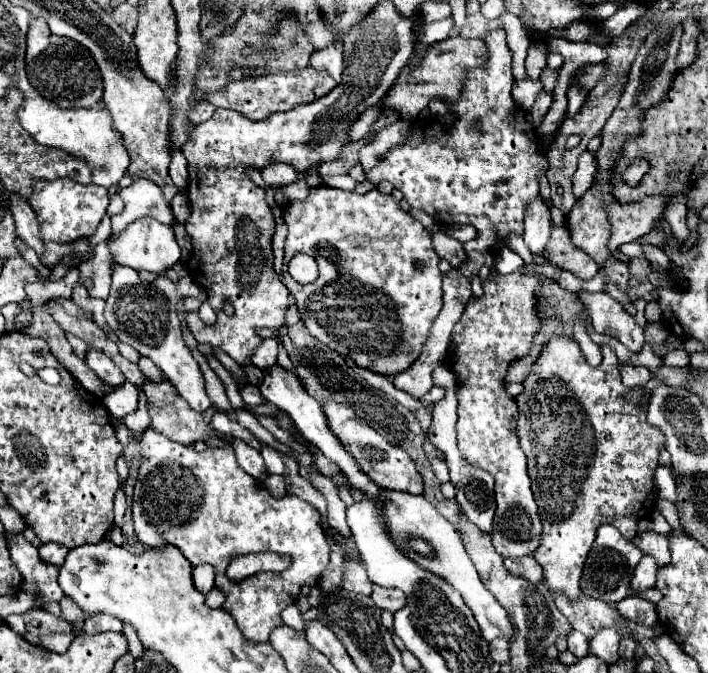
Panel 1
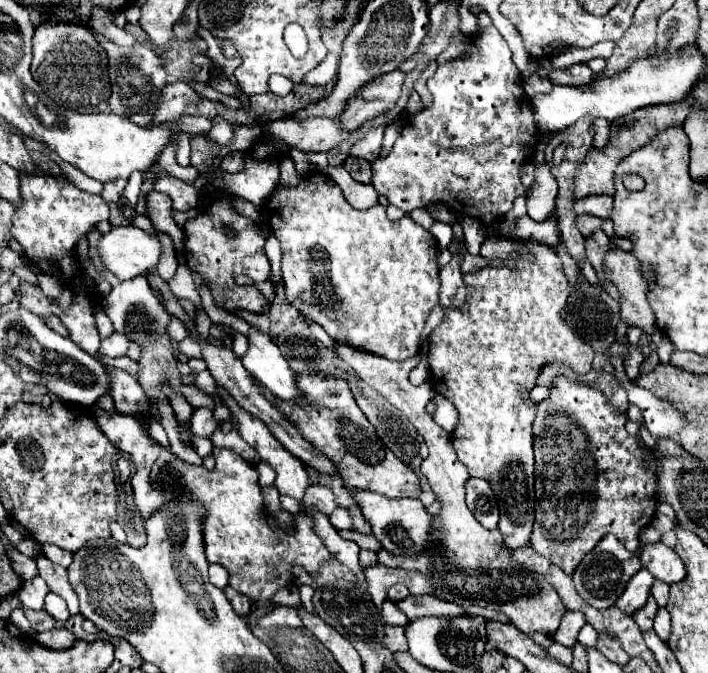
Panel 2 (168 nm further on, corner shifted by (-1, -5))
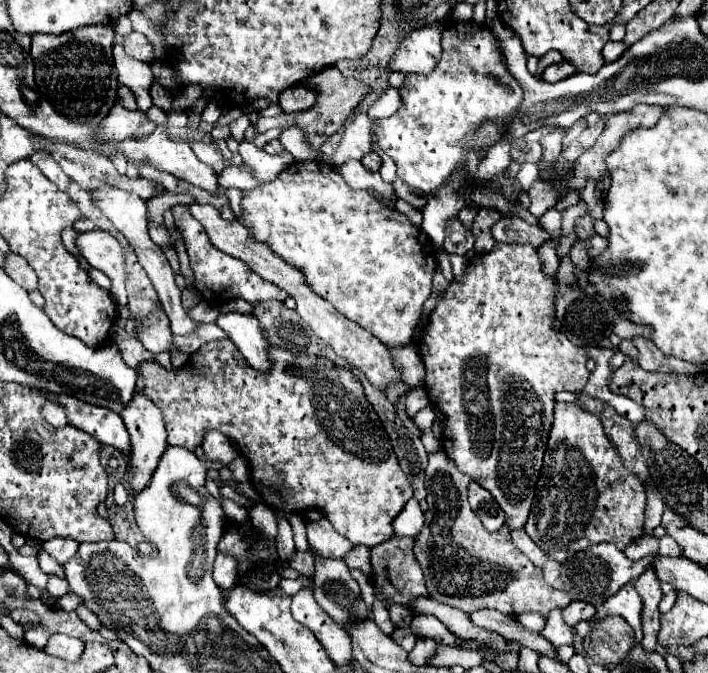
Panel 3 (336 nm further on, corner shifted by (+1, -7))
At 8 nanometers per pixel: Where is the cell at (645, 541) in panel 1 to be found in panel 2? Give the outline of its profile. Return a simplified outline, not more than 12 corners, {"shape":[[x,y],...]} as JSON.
{"shape":[[663,543],[645,545],[639,555],[655,579],[679,583],[687,571]]}

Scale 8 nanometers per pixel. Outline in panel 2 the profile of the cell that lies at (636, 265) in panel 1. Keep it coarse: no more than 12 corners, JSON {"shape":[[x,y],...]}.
{"shape":[[609,249],[603,271],[619,291],[621,321],[657,331],[639,261]]}

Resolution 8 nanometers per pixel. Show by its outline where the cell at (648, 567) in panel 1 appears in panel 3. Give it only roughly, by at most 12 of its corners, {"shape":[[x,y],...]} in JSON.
{"shape":[[633,583],[609,597],[607,615],[623,617],[641,641],[641,597]]}

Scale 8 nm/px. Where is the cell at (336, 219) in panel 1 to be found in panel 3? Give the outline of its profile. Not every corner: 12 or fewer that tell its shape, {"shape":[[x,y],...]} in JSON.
{"shape":[[323,161],[243,193],[239,221],[387,349],[437,251]]}

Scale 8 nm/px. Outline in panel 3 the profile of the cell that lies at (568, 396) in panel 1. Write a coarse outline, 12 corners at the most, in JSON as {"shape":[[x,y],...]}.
{"shape":[[557,405],[527,535],[563,563],[643,535],[595,413]]}

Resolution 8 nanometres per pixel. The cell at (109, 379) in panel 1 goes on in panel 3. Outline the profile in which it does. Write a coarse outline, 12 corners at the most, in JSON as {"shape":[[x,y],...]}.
{"shape":[[137,391],[121,411],[131,435],[127,481],[149,483],[167,447],[161,409]]}

